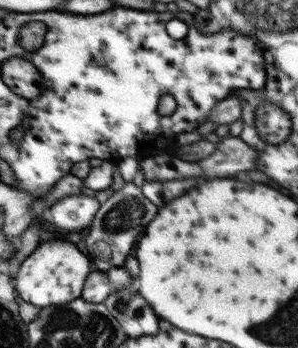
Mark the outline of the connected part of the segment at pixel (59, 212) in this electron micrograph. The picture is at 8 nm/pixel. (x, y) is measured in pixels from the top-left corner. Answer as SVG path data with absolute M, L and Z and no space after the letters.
M81 193L69 195L51 204L47 209L48 219L61 231L78 232L91 227L100 206L95 197Z

